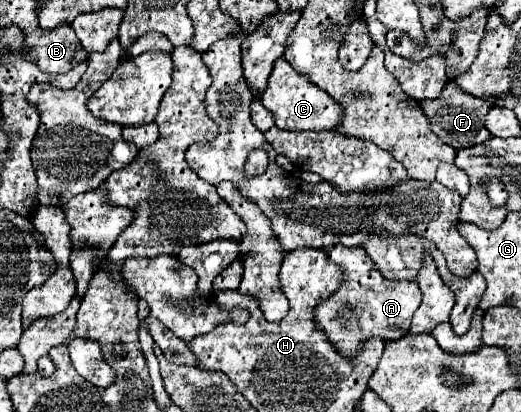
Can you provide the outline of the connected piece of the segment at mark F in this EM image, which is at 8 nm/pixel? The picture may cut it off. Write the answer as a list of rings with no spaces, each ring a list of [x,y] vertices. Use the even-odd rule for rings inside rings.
[[[448,81],[446,87],[442,89],[442,95],[432,101],[422,101],[420,103],[422,113],[426,115],[430,129],[434,135],[438,135],[444,143],[448,143],[454,149],[466,149],[478,143],[484,143],[490,139],[490,131],[484,127],[484,117],[490,109],[490,105],[482,99],[474,99],[474,95],[466,95],[462,89],[456,87],[454,81]]]

